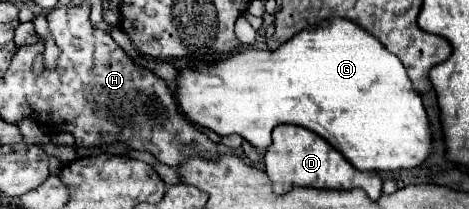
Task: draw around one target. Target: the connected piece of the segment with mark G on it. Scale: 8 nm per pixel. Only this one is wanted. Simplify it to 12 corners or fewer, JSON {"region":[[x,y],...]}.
{"region":[[339,17],[177,77],[257,149],[275,125],[359,171],[433,151],[399,57]]}

